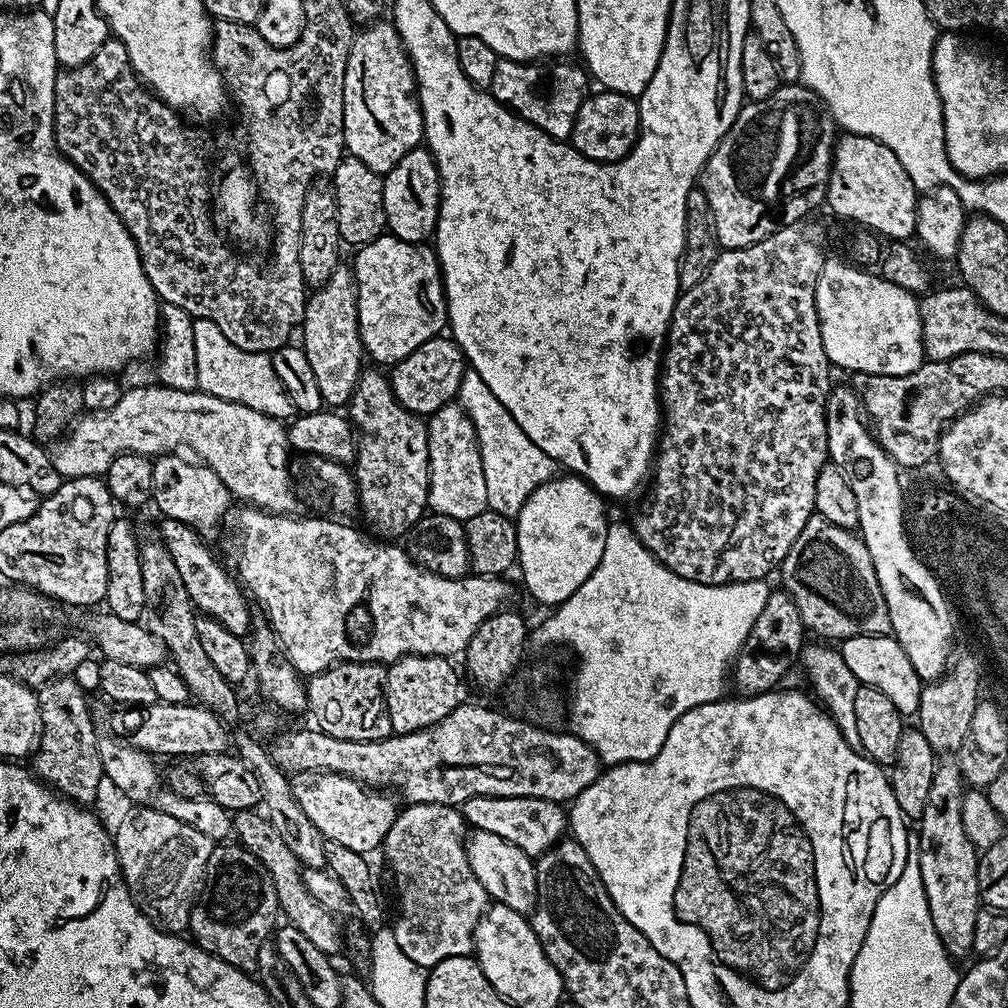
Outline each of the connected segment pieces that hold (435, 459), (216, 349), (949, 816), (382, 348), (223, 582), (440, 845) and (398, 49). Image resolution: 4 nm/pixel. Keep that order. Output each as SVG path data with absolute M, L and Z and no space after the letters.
M458 402L442 406L427 417L426 423L430 446L429 509L463 521L474 518L474 514L489 511L486 498L486 474L482 474L482 454L478 446L474 422L470 422L464 407Z
M193 319L195 366L198 369L197 389L214 397L224 398L258 410L268 417L286 422L297 415L296 406L281 379L275 373L271 355L242 350L209 319Z
M941 763L934 774L934 782L930 782L930 798L926 798L926 810L918 821L920 827L920 884L922 895L928 900L930 918L936 927L936 933L944 944L945 952L969 951L972 948L976 915L980 913L982 901L978 886L978 849L972 845L961 820L961 802L966 795L964 777L960 775L955 763Z
M385 234L376 240L371 240L369 244L359 245L356 256L356 264L354 263L354 271L356 274L356 309L358 310L358 322L360 323L360 340L364 343L364 351L369 357L372 356L377 365L391 366L399 362L402 358L406 358L406 354L414 354L414 350L418 350L418 346L422 346L422 342L432 340L435 336L441 335L445 331L448 323L448 299L444 296L444 280L440 277L440 260L437 258L435 251L427 243L411 244L405 240L399 240L397 236Z
M165 519L163 523L162 539L165 546L168 547L170 557L174 558L179 573L182 574L182 581L186 584L186 591L192 600L195 611L218 621L231 634L241 638L247 637L254 613L248 609L249 597L246 595L245 589L238 583L237 577L233 573L232 577L216 561L215 554L204 545L207 543L205 537L200 533L177 520Z
M408 804L397 811L396 821L390 826L390 830L386 834L382 845L382 853L384 852L385 858L388 859L388 868L392 871L393 878L396 879L396 900L400 903L400 913L397 914L396 921L391 921L390 924L392 933L398 942L398 946L402 946L402 954L406 954L406 958L410 958L425 970L431 970L434 965L438 962L442 962L446 958L472 956L474 952L476 927L478 926L478 922L484 917L484 913L487 912L490 907L488 891L482 886L482 882L478 882L478 878L474 876L474 870L468 861L468 849L466 847L464 828L466 829L466 821L464 813L459 807L451 804Z
M380 23L367 25L352 38L344 79L344 147L347 155L366 162L370 170L383 174L389 172L407 152L421 147L424 115L420 109L420 97L416 95L416 75L408 61L404 43L396 32L396 25Z

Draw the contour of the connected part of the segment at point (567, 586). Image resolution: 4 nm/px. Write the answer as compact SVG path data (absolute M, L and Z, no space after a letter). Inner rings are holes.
M564 474L559 477L560 484L549 482L530 494L526 507L520 511L518 517L518 531L520 533L520 554L518 557L518 572L528 579L528 592L536 596L540 604L559 605L562 598L570 597L586 578L590 578L592 569L600 562L600 553L606 546L606 534L610 517L604 508L600 508L602 497L591 484L580 476Z

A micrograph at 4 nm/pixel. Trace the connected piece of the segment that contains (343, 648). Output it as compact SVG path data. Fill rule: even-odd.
M244 506L244 507L241 507L241 509L242 509L242 510L241 510L241 512L240 512L240 513L238 513L238 514L237 514L237 516L236 516L236 532L237 532L237 534L238 534L238 535L240 535L240 572L239 572L239 571L238 571L238 576L239 576L239 579L240 579L240 580L241 580L241 581L242 581L242 584L243 584L243 587L244 587L244 588L245 588L245 589L248 589L248 590L250 590L250 592L251 592L251 588L252 588L252 592L253 592L253 593L252 593L252 592L251 592L251 595L252 595L252 596L253 596L253 597L254 597L254 600L255 600L255 596L254 596L254 595L256 595L256 600L257 600L257 602L258 602L258 603L260 603L260 604L261 604L261 606L262 606L262 607L264 607L264 612L265 612L265 613L264 613L264 612L263 612L263 615L264 615L264 616L265 616L265 617L266 617L266 619L267 619L267 621L268 621L268 626L269 626L269 628L271 628L271 630L272 630L272 632L273 632L273 633L274 633L274 635L276 635L276 638L277 638L277 640L279 640L279 641L280 641L280 646L281 646L281 649L282 649L282 651L283 651L283 653L284 653L284 655L285 655L285 657L286 657L286 659L287 659L287 660L288 660L288 661L289 661L289 662L290 662L290 663L291 663L291 664L292 664L292 667L293 667L293 668L295 668L295 669L296 669L296 671L297 671L297 673L299 673L299 675L300 675L300 676L301 676L301 677L304 677L304 678L307 678L307 677L310 677L310 676L317 676L317 674L319 674L319 673L320 673L320 672L325 672L325 671L326 671L326 669L327 669L327 668L331 668L331 667L332 667L332 665L334 665L334 664L343 664L343 663L344 663L344 661L345 661L345 660L349 660L349 661L350 661L350 662L362 662L362 663L363 663L363 664L383 664L383 665L385 665L385 666L387 666L387 665L390 665L390 664L392 664L392 663L394 663L394 661L396 661L396 660L401 660L401 659L402 659L402 657L404 657L404 656L447 656L447 657L449 657L449 658L456 658L456 657L459 657L459 656L460 656L460 655L461 655L461 653L463 653L463 651L464 651L464 649L465 649L465 648L467 648L467 647L468 647L468 643L469 643L469 642L470 642L470 638L474 638L474 630L478 630L478 626L482 626L482 622L486 622L486 618L490 618L490 617L491 617L491 616L492 616L492 615L493 615L493 614L495 614L495 613L496 613L496 612L498 612L498 611L501 611L501 609L503 609L503 608L504 608L504 607L505 607L505 605L507 605L507 604L504 604L504 603L506 603L506 602L507 602L507 600L508 600L508 584L507 584L507 582L506 582L506 581L507 581L507 579L504 579L504 578L501 578L501 577L499 577L499 576L478 576L478 575L475 575L475 574L469 574L469 575L467 575L467 576L461 576L461 577L460 577L460 579L458 579L458 580L455 580L455 579L454 579L454 578L442 578L442 577L441 577L441 576L439 576L439 575L438 575L438 574L434 574L434 573L433 573L433 572L427 572L427 570L426 570L426 569L425 569L425 568L420 568L420 567L419 567L419 566L418 566L418 565L417 565L417 564L416 564L416 563L414 563L414 561L412 561L412 560L411 560L411 558L409 558L409 556L408 556L408 553L407 553L407 552L405 552L405 551L404 551L404 549L403 549L403 547L400 547L400 546L397 546L397 545L396 545L396 544L395 544L395 543L392 543L392 542L377 542L377 541L376 541L376 540L375 540L375 539L372 539L372 538L369 538L369 537L368 537L368 536L367 536L367 535L365 535L365 533L364 533L364 532L363 532L363 531L361 531L361 532L362 532L362 533L360 533L360 532L355 532L355 530L354 530L354 529L352 529L352 528L351 528L351 526L350 526L350 525L348 525L348 524L339 524L339 522L338 522L338 521L336 521L336 520L319 520L319 518L318 518L318 517L316 517L316 516L300 516L300 515L301 515L301 514L281 514L281 513L278 513L278 512L264 512L264 511L263 511L263 510L262 510L262 509L260 509L260 508L254 508L254 507L251 507L251 506Z

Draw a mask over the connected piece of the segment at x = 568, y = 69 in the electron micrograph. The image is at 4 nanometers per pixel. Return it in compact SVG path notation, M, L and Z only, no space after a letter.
M501 58L498 70L494 70L492 97L555 140L567 141L574 130L574 118L578 118L578 110L589 95L590 76L583 67L564 63L568 62L521 62Z

